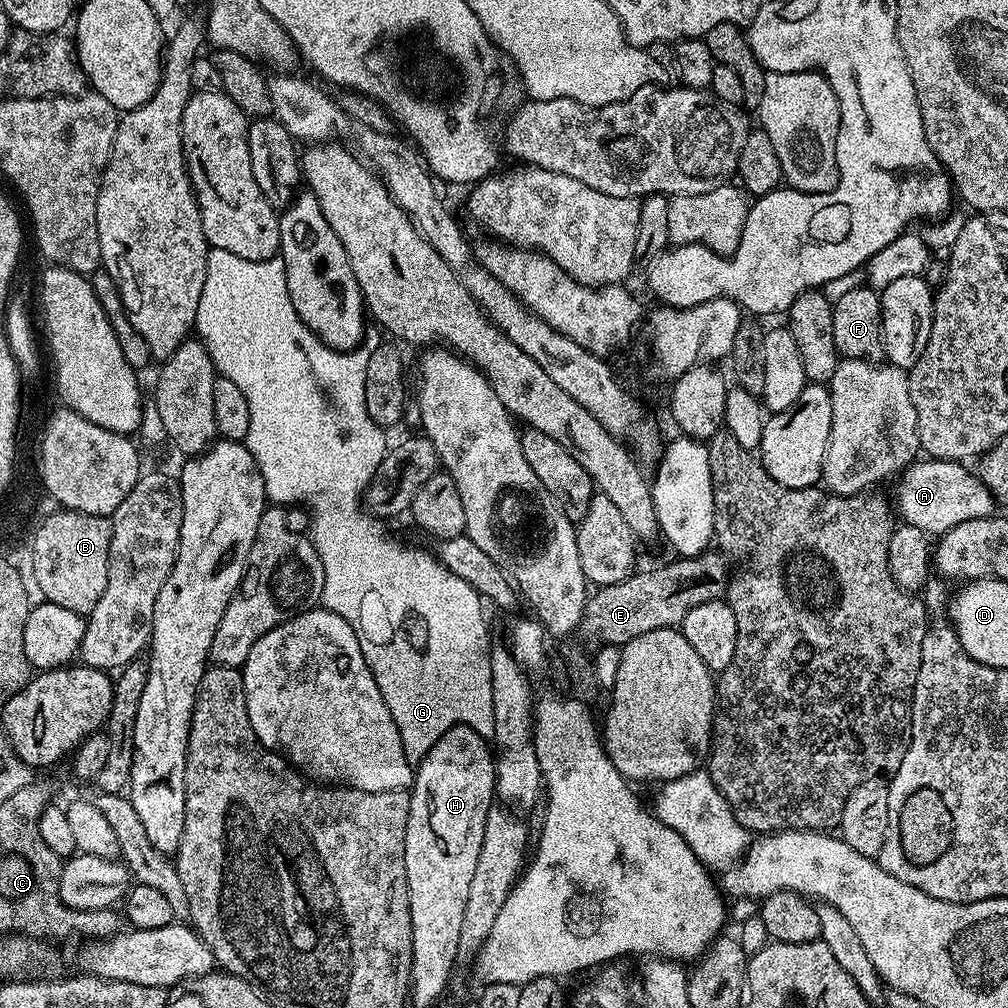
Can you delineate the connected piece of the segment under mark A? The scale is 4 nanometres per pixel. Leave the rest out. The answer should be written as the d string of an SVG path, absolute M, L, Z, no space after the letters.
M922 460L909 464L899 477L894 508L903 523L929 534L943 534L962 522L993 515L990 490L975 471L967 472L965 465L955 460Z

